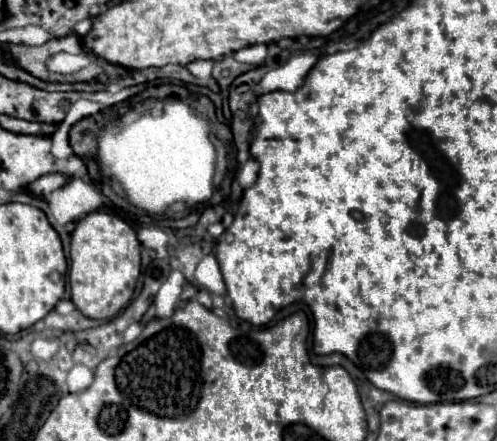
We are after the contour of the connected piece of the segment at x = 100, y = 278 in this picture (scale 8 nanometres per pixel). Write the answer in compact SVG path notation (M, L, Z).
M96 210L76 224L70 246L70 288L76 308L94 320L114 318L130 302L140 276L140 242L132 226Z

